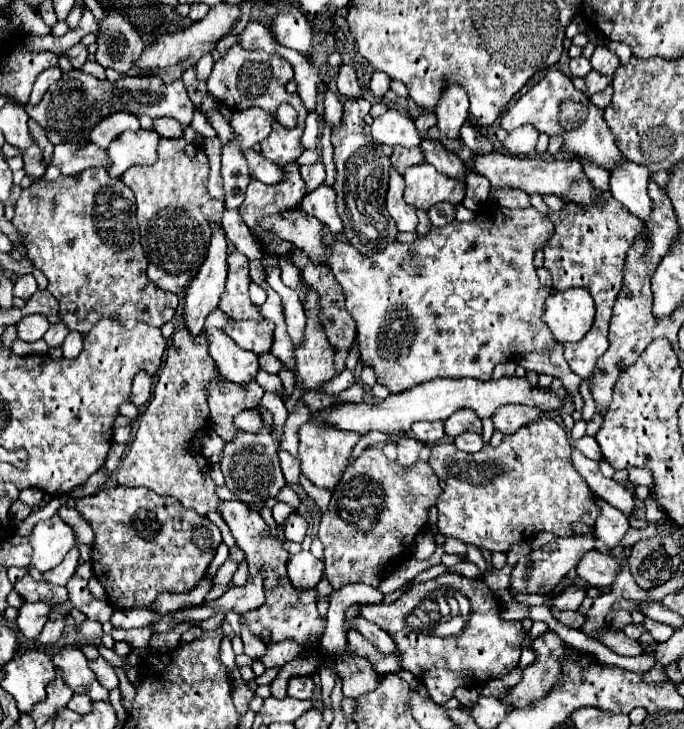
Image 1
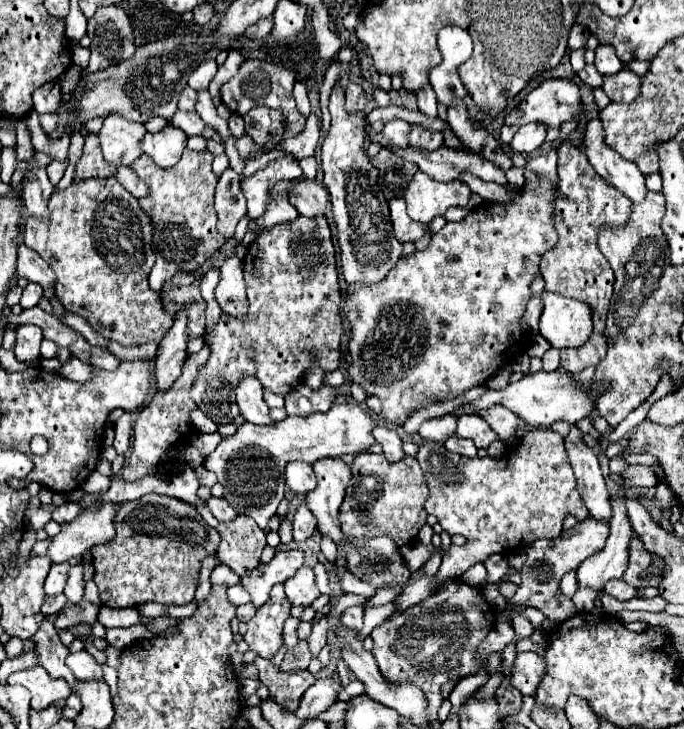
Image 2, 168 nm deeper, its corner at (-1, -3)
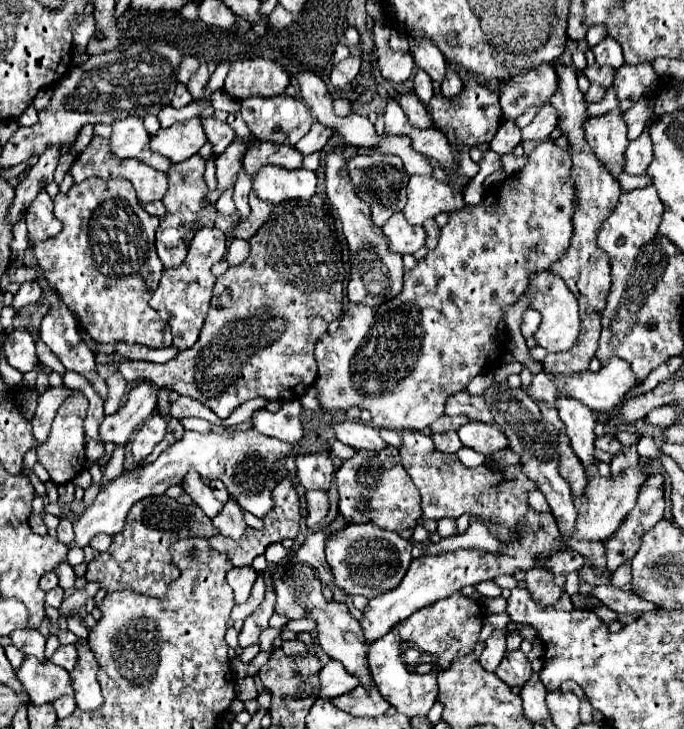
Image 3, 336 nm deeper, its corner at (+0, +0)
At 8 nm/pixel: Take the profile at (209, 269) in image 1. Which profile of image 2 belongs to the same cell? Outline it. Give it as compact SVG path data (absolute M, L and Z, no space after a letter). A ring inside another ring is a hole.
M182 310L156 352L156 392L166 392L166 388L170 388L170 384L174 384L174 380L182 374L182 364L186 362L186 344L186 310Z

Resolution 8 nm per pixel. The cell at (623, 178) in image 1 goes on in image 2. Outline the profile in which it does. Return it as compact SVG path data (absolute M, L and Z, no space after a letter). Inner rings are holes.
M598 118L586 124L584 144L588 162L608 184L624 192L632 202L644 200L644 196L648 194L644 184L644 174L638 170L634 162L624 160L604 142L604 128Z

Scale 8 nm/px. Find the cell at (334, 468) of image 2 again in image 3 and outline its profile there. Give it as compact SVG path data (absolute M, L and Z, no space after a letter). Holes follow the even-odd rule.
M345 525L337 533L331 533L325 545L327 561L333 569L333 577L351 595L379 597L395 589L405 577L411 565L411 541L401 539L393 531L385 531L373 525Z

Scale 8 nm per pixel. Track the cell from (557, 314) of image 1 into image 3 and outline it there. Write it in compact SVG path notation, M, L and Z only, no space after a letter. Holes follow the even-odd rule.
M543 271L539 275L531 277L529 283L529 291L531 291L531 307L537 309L541 313L541 325L535 333L537 345L545 347L547 351L565 351L571 349L577 343L579 337L579 303L575 299L575 295L567 289L567 285L561 281L561 277L557 279L551 271Z

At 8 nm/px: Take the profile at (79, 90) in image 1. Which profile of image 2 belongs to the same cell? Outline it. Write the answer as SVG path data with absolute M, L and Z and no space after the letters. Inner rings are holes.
M178 110L172 120L170 120L174 126L178 126L180 130L184 130L188 136L202 136L202 138L208 138L208 140L214 140L214 142L222 142L222 138L218 136L218 132L212 132L206 122L196 114L196 112L182 112Z

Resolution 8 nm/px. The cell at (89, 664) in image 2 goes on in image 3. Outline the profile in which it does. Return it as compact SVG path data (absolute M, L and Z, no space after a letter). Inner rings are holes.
M61 645L61 647L53 653L51 661L53 661L55 665L59 665L59 667L65 667L67 671L73 671L75 665L77 665L77 649L75 649L73 645Z

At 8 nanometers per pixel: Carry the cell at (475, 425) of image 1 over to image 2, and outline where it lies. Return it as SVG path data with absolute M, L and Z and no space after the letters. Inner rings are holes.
M462 414L460 416L456 436L474 440L474 444L478 448L488 448L494 440L498 440L498 436L494 436L494 430L486 424L486 420L482 420L476 414Z

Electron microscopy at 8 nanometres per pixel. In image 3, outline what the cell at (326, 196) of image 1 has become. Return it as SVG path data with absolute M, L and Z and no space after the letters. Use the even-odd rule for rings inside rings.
M263 167L253 179L253 189L263 201L283 203L291 199L311 199L317 193L317 175L307 169L287 171L281 167Z

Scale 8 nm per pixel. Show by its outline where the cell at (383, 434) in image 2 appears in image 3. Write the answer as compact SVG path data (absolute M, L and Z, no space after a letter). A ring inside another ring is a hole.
M343 421L343 423L335 425L335 435L341 443L351 445L355 449L379 453L381 449L387 447L387 443L381 439L379 431L371 425L363 425L361 421Z

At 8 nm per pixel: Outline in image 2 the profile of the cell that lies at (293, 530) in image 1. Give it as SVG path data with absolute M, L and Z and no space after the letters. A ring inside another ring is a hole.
M302 502L292 518L294 524L294 540L302 542L306 538L310 538L316 532L316 520L314 514L310 512L310 508L306 508L306 502Z

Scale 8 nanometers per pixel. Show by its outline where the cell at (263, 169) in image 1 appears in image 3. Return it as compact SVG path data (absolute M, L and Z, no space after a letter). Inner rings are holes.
M203 63L203 65L201 65L201 69L197 69L197 73L195 73L195 75L191 77L191 81L187 83L187 87L189 87L189 91L191 91L193 99L197 99L197 97L203 97L207 83L209 83L207 63Z

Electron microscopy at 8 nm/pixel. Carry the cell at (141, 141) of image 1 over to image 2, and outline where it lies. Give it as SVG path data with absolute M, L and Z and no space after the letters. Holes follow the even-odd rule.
M168 124L156 134L146 134L142 140L142 150L152 156L160 168L170 168L178 164L182 152L186 150L186 140L188 136L180 128Z

